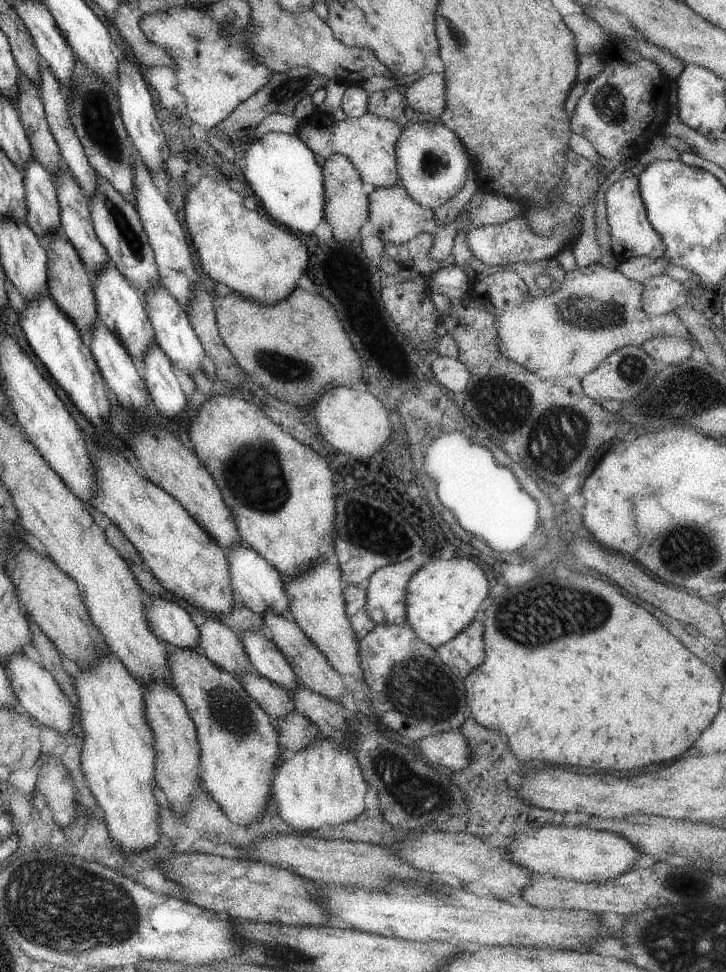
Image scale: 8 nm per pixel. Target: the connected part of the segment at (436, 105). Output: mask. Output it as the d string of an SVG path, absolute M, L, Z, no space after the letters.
M441 73L408 78L401 85L407 107L437 120L445 106L445 79Z

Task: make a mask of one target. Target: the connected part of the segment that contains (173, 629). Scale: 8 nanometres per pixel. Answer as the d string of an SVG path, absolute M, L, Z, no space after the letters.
M149 597L151 604L144 605L144 617L153 634L178 649L198 650L199 631L192 616L177 602Z

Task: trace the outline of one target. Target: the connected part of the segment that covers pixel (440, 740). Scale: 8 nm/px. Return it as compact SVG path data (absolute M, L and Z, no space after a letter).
M459 729L429 735L416 742L419 756L436 768L465 768L470 756L470 748Z

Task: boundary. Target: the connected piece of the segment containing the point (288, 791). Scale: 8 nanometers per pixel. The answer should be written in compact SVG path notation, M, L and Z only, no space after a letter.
M323 737L317 738L309 746L298 750L295 755L284 754L279 760L272 778L271 798L275 802L275 811L297 834L319 828L323 824L333 826L343 822L354 821L363 811L363 797L366 782L356 756L345 749L340 742Z

